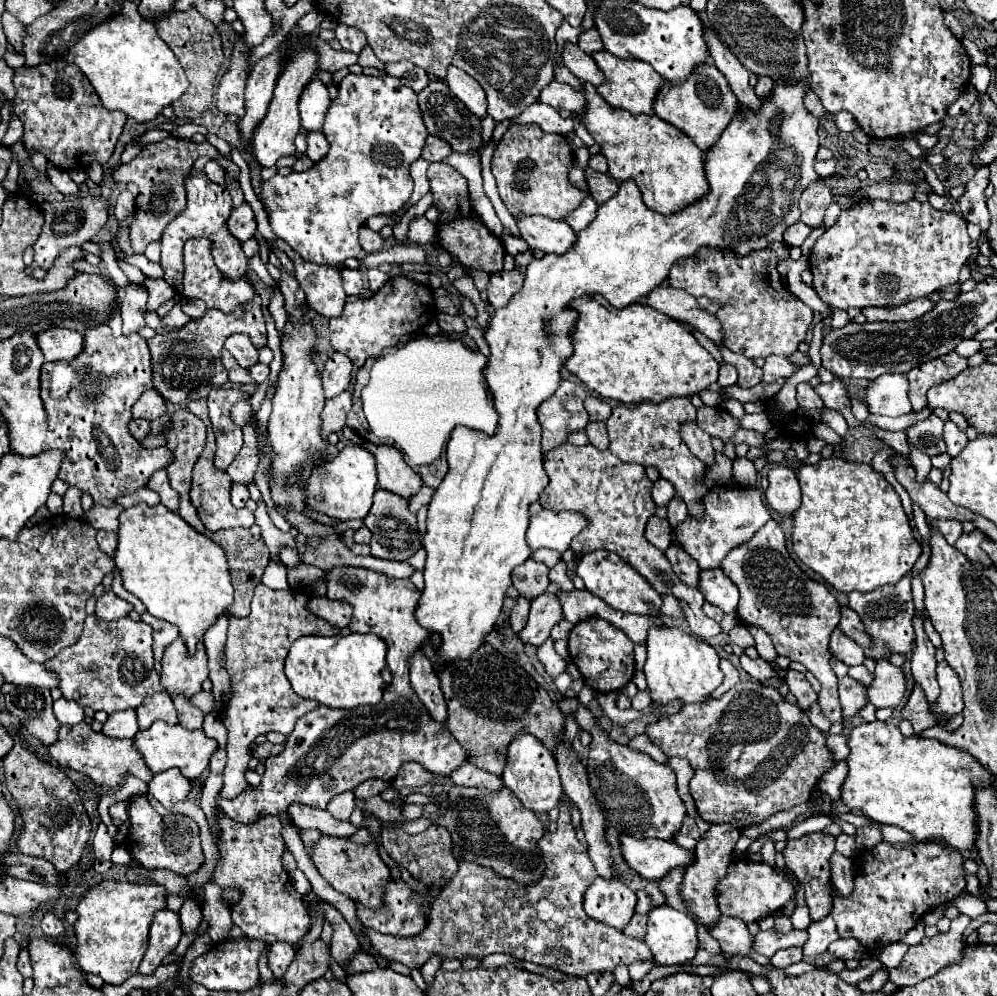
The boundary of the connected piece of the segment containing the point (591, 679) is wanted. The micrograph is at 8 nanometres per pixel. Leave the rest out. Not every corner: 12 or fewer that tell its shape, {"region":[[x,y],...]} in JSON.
{"region":[[603,618],[579,622],[569,658],[595,692],[635,674],[633,642]]}

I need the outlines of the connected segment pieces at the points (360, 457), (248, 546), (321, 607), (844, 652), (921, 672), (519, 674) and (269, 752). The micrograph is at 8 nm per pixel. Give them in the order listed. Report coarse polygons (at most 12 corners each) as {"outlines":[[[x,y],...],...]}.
{"outlines":[[[345,446],[307,480],[313,510],[363,520],[377,490],[375,456]],[[247,528],[209,534],[223,546],[235,602],[229,614],[251,612],[269,550]],[[327,596],[311,598],[309,610],[323,620],[347,628],[353,608]],[[833,630],[837,660],[857,666],[865,660],[859,648],[843,630]],[[925,610],[915,612],[915,648],[911,674],[927,702],[937,700],[935,646],[923,622]],[[481,644],[439,664],[447,728],[501,778],[513,736],[547,750],[563,714],[521,666]],[[271,742],[253,748],[253,756],[267,760],[281,754],[283,744]]]}

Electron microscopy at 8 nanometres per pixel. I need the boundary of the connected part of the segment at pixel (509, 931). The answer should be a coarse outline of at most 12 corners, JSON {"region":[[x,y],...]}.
{"region":[[563,796],[541,880],[461,862],[421,934],[365,930],[381,956],[503,952],[569,976],[653,960],[595,922],[597,870]]}

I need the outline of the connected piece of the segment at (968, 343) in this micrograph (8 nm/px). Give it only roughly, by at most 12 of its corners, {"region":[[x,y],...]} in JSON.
{"region":[[963,340],[955,352],[969,358],[981,350],[981,342]]}

